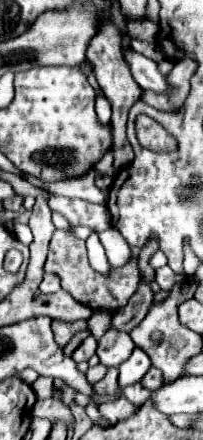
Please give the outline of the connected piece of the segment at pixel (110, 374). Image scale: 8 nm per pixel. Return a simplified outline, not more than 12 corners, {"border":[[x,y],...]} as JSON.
{"border":[[109,368],[105,378],[95,384],[101,396],[121,394],[117,368]]}

